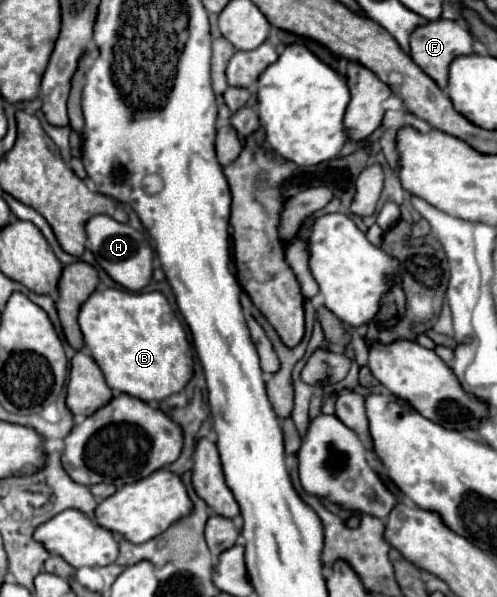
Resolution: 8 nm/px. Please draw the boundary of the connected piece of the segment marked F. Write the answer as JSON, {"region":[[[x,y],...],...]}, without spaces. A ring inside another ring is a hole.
{"region":[[[439,19],[433,23],[427,23],[423,27],[417,27],[415,33],[411,35],[411,59],[441,87],[447,87],[447,75],[449,75],[449,65],[455,57],[461,55],[471,55],[475,53],[473,49],[473,39],[467,27],[463,27],[463,23],[459,21],[447,21],[447,19]]]}

